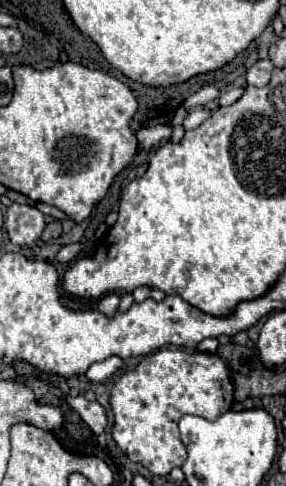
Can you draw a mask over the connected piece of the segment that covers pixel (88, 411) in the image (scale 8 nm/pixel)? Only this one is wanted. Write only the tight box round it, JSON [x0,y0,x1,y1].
[67,394,107,434]

